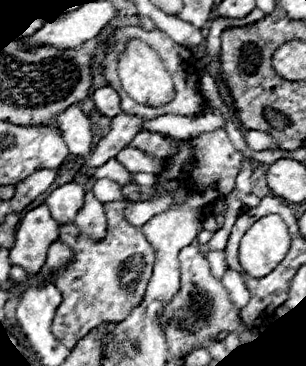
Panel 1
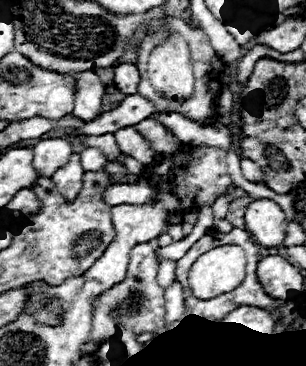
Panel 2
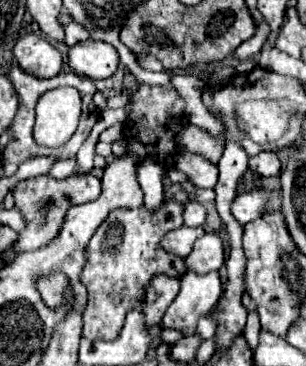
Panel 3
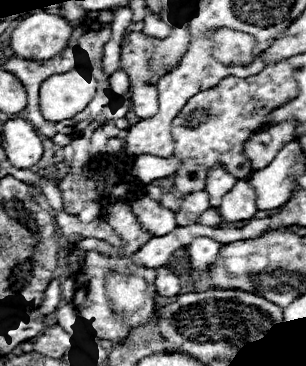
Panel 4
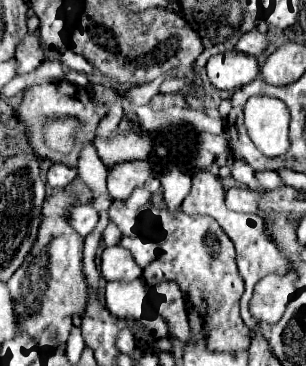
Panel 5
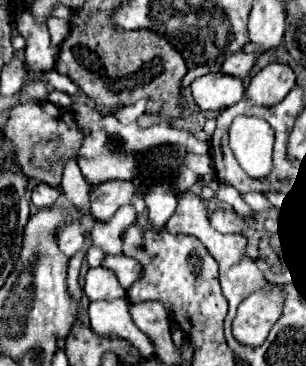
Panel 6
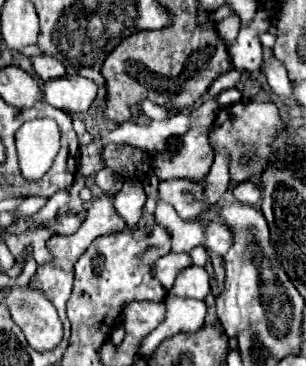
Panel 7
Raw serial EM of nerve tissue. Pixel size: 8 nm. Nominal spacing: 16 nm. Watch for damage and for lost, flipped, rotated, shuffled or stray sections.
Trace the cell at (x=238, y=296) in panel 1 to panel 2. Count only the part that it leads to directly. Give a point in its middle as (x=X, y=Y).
(x=173, y=299)

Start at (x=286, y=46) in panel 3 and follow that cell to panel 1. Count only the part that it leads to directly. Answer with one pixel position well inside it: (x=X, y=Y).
(x=197, y=3)

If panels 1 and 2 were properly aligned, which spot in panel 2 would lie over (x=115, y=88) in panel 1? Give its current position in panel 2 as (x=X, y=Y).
(x=139, y=69)

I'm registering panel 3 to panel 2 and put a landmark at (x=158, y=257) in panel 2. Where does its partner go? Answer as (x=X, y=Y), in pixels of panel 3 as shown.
(x=83, y=172)

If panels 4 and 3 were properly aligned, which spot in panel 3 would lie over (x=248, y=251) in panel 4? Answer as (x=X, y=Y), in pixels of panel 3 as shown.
(x=256, y=250)

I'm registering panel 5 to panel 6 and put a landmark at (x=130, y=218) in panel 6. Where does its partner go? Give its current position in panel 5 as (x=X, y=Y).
(x=146, y=198)

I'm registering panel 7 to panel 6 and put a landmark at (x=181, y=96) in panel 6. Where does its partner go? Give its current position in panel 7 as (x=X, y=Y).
(x=107, y=97)

